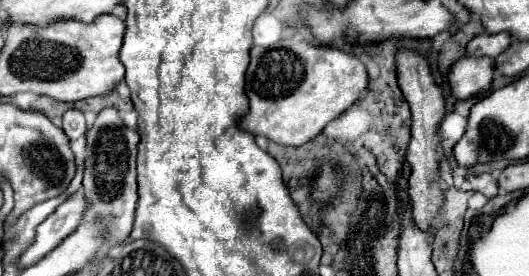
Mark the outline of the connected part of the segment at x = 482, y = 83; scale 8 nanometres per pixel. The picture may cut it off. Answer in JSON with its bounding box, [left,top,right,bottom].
[448,58,494,100]

